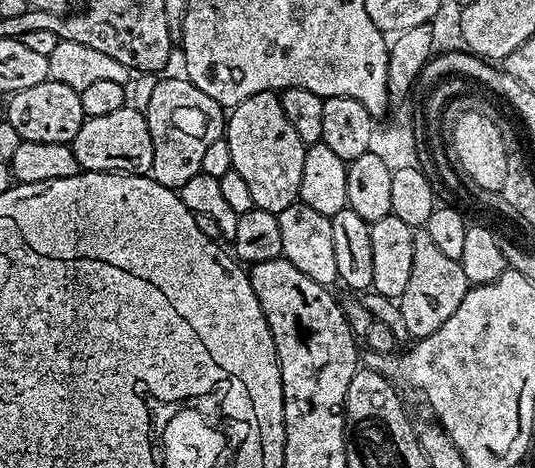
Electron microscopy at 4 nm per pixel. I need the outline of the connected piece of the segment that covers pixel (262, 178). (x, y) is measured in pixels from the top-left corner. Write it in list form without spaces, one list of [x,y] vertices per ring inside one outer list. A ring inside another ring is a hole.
[[[275,92],[256,93],[233,108],[226,120],[224,138],[232,153],[232,169],[244,177],[255,207],[278,215],[298,199],[307,144],[296,133],[292,121],[284,117],[282,100]]]

